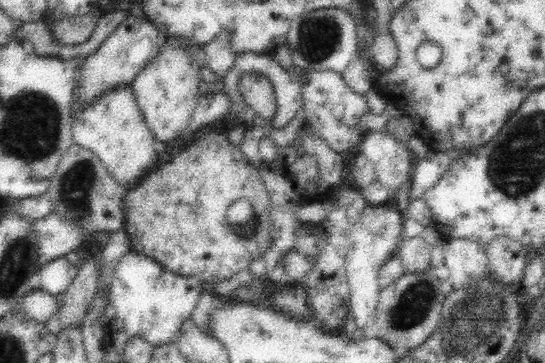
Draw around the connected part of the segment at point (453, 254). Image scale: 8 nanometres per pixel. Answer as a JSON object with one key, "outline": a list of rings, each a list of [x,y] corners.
{"outline":[[[445,239],[437,253],[444,256],[449,280],[455,290],[467,286],[469,282],[477,282],[489,272],[486,252],[471,240]]]}

